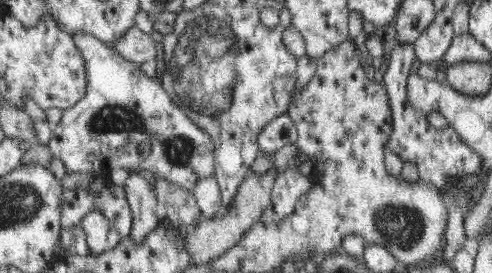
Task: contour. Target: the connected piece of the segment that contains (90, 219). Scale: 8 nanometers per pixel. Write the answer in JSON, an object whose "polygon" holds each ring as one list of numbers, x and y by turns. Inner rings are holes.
{"polygon":[[100,210,88,212,82,218,80,225,86,233,86,243,90,247,90,255,101,255,104,251,114,248,122,237]]}

